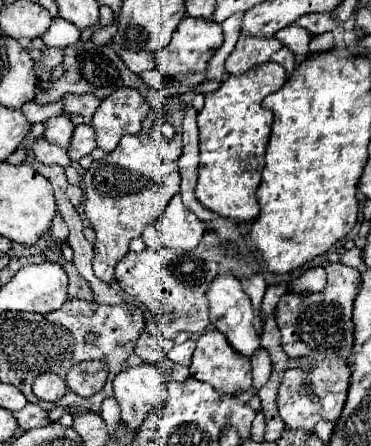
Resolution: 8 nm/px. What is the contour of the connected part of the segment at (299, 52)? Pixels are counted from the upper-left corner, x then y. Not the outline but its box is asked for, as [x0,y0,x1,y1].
[275,25,311,63]

